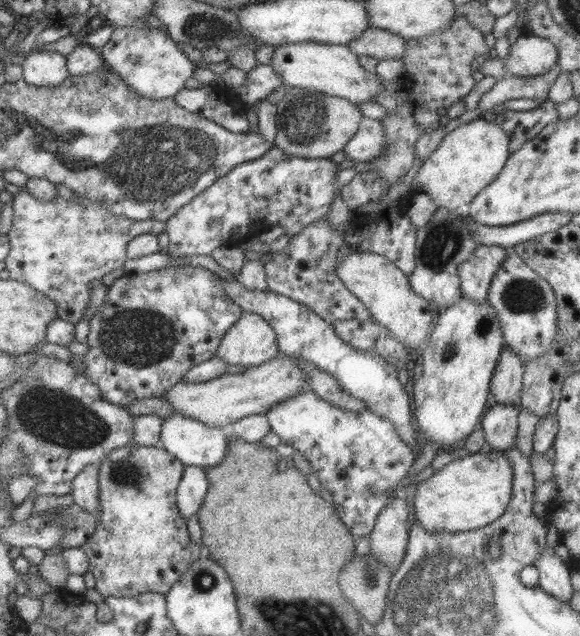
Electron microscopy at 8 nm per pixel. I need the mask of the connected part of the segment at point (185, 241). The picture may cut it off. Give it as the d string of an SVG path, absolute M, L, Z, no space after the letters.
M271 147L265 154L249 162L234 166L227 174L216 178L203 192L191 198L164 222L164 233L168 237L167 254L175 257L205 256L211 254L218 246L233 242L237 238L256 236L267 228L281 226L283 234L291 238L297 232L305 230L318 218L325 217L326 212L339 187L333 183L337 164L327 159L301 158L281 152L277 147Z

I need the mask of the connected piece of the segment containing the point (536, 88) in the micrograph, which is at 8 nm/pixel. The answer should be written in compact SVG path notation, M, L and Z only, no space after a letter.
M555 66L534 77L513 76L498 79L491 90L479 100L479 118L482 118L483 111L491 110L497 104L503 104L505 100L525 98L535 102L545 102L548 99L549 88L560 72L560 68Z

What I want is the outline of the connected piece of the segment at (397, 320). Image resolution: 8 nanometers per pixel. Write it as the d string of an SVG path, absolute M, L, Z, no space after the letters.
M351 247L345 257L336 261L335 270L337 278L362 302L374 320L411 350L411 353L427 338L429 330L433 328L436 313L429 306L428 300L410 289L408 275L403 274L388 258Z

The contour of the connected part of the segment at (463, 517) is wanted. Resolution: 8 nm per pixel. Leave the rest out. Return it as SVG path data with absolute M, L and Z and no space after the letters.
M497 449L453 460L416 485L413 496L415 520L429 532L465 532L481 528L499 518L510 504L512 478L509 459Z

